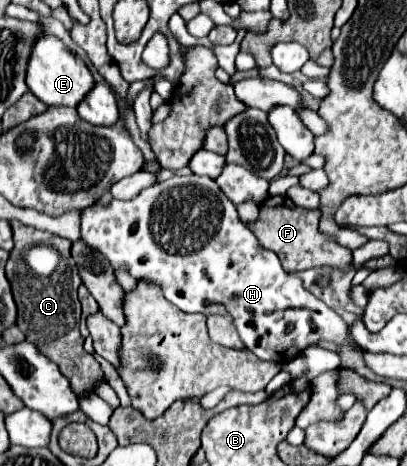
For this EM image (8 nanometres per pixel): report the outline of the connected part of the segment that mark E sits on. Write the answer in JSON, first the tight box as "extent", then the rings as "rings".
{"extent":[26,34,94,106],"rings":[[[40,34],[38,40],[34,42],[34,48],[28,60],[26,84],[30,92],[34,92],[34,96],[48,106],[78,106],[80,100],[92,90],[94,78],[86,68],[86,64],[76,54],[72,54],[62,44],[62,40],[50,34]]]}

